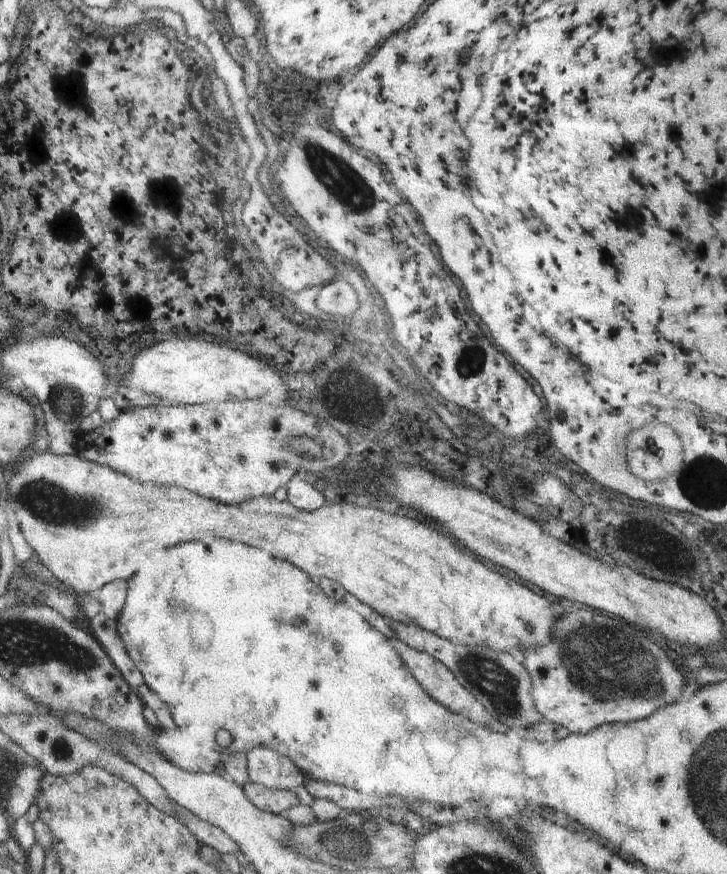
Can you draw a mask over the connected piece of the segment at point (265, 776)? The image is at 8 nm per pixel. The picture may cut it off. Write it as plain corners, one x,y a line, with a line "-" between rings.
266,747
247,752
248,782
258,783
270,790
294,791
303,784
303,772
288,758

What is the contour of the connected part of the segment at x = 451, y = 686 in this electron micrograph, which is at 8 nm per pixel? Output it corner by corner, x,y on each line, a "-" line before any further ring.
398,638
389,639
390,646
396,652
398,652
398,656
402,660
404,660
404,664
410,669
414,678
418,681
418,684
438,702
438,704
442,704
442,706
446,706
448,710
452,712
456,712
456,714
460,714
460,716
466,716
466,718
470,718
470,720
474,720
474,722
478,722
478,724
482,724
482,726
490,726
492,730
496,730
496,732
506,732
506,726
504,724
500,724
499,720
496,720
494,716
492,716
491,712
488,712
466,688
462,686
458,682
458,679
454,676
454,673
445,665
442,664
438,659
435,659
433,656
429,654
420,652
418,649
409,647
405,642
400,641

